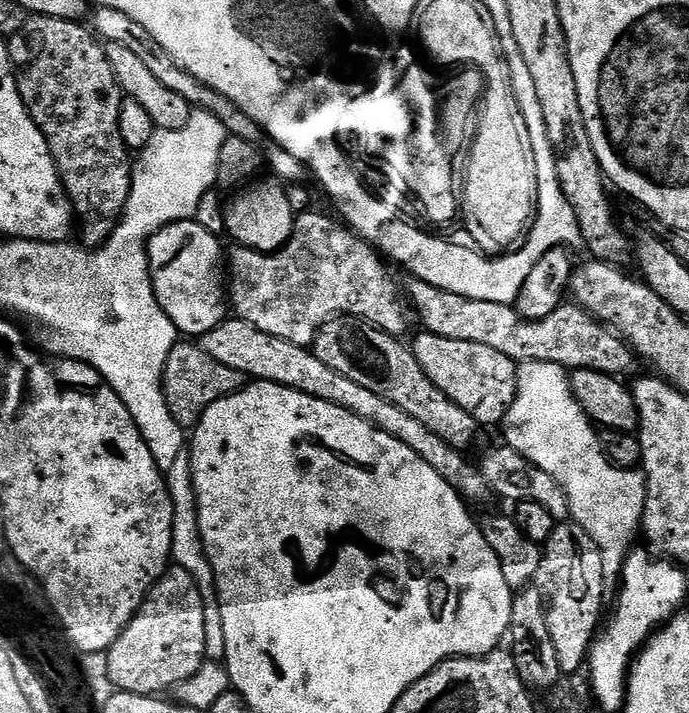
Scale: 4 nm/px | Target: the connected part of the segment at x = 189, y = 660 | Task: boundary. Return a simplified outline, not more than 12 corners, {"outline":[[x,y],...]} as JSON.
{"outline":[[172,566],[108,647],[121,692],[159,697],[198,675],[208,619]]}

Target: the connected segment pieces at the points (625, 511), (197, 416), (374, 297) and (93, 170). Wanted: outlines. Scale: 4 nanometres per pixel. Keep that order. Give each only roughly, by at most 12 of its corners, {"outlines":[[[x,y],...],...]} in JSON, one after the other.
{"outlines":[[[520,364],[503,443],[562,486],[619,577],[643,471],[616,467],[569,369]],[[178,342],[163,380],[170,414],[195,429],[246,377]],[[316,211],[278,252],[227,253],[231,311],[315,345],[355,316],[403,337],[410,308],[368,241]],[[33,15],[8,40],[85,241],[112,235],[133,161],[104,44]]]}

